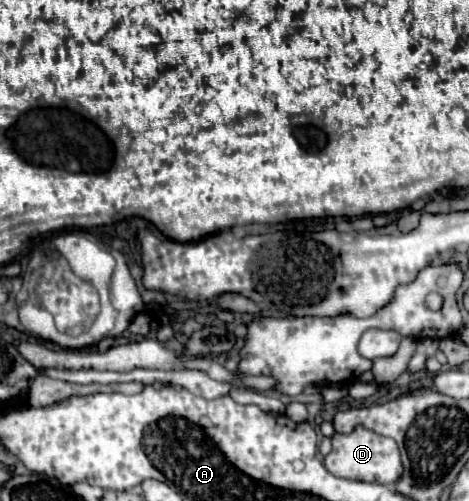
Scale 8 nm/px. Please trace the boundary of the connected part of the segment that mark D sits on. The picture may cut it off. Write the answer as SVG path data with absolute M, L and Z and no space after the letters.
M355 427L351 433L335 433L333 435L333 451L325 457L325 467L335 477L383 483L383 485L395 483L403 471L397 443L393 439L383 437L365 427Z

